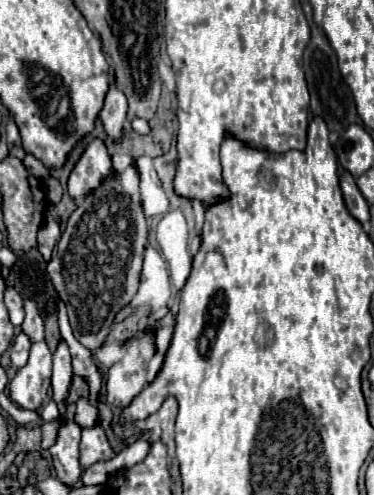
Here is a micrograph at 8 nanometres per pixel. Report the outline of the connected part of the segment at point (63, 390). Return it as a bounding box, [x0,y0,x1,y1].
[52,340,74,414]

